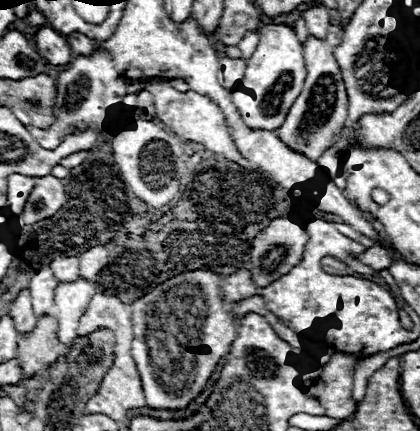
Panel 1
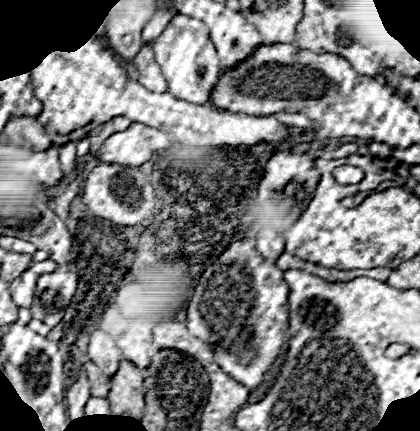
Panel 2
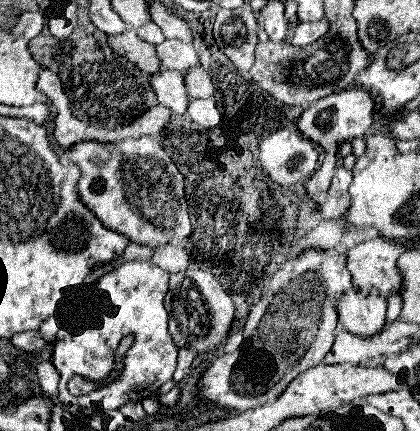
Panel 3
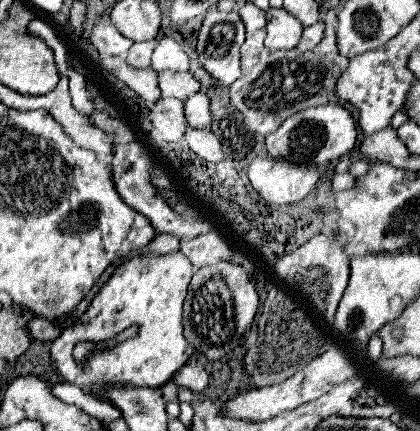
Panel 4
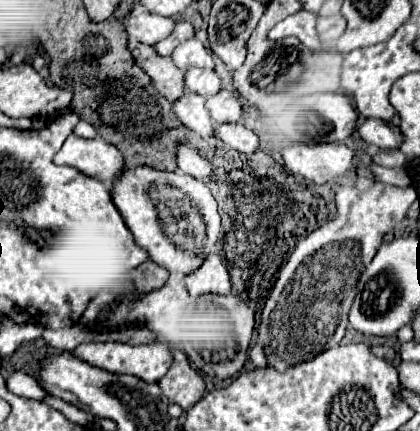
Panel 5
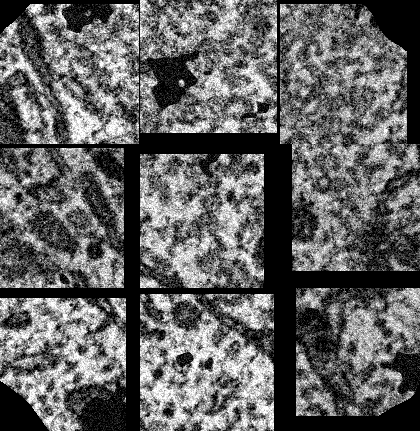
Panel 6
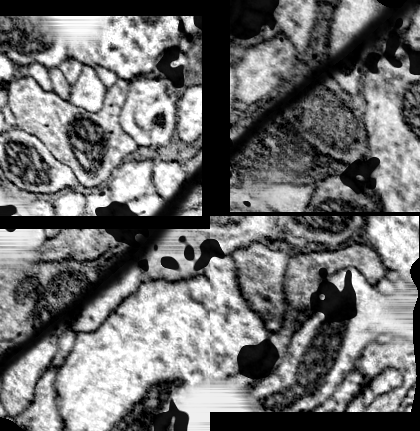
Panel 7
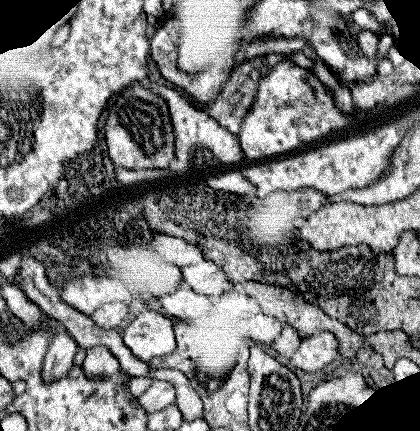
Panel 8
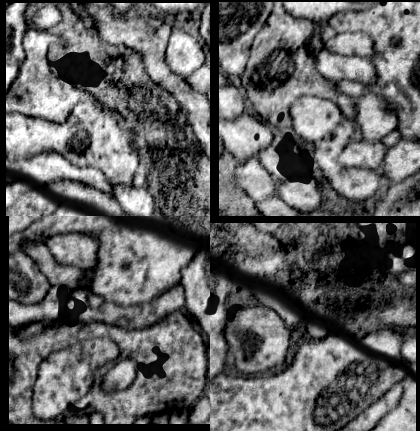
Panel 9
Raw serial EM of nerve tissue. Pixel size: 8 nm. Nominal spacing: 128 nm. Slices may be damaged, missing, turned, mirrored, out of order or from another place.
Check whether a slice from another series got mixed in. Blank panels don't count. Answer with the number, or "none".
6

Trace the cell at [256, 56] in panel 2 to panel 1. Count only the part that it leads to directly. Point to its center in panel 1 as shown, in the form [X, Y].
[419, 224]

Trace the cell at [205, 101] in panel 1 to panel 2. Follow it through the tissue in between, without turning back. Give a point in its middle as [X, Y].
[133, 145]

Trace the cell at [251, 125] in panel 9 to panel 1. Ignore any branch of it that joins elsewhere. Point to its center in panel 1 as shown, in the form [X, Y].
[42, 284]

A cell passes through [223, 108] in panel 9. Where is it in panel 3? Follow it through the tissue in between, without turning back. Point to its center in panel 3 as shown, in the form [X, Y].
[174, 28]

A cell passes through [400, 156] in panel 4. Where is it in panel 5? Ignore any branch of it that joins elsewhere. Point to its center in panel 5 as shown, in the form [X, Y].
[375, 132]

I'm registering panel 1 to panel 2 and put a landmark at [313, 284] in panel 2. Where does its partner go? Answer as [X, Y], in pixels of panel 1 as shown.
[261, 328]

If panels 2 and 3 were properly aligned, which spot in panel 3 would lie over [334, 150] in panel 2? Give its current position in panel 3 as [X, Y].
[187, 354]

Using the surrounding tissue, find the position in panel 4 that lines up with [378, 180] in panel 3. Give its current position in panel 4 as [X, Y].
[365, 195]

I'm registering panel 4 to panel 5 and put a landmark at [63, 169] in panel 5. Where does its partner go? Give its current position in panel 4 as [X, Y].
[77, 153]

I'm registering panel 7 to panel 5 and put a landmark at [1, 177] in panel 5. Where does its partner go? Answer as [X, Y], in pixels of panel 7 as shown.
[99, 403]

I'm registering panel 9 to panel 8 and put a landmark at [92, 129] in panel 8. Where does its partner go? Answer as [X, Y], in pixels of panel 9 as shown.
[286, 352]

